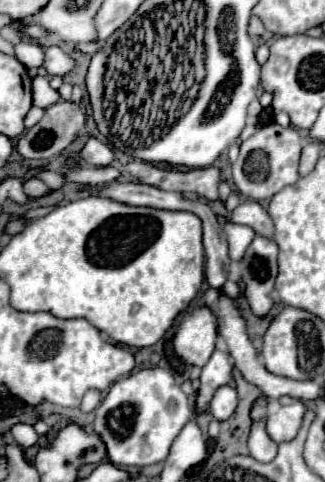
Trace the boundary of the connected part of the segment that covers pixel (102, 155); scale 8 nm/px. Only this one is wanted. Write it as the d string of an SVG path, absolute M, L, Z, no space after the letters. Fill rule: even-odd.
M88 137L88 141L84 143L84 147L78 151L78 159L84 161L86 165L106 167L106 165L112 163L114 155L108 149L108 145L104 145L102 141L98 141L96 137Z

